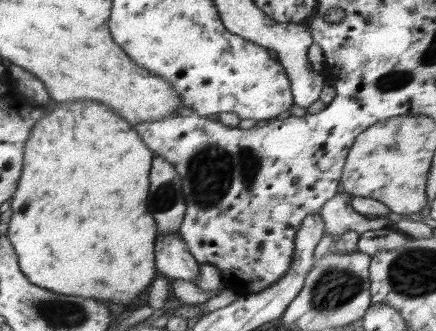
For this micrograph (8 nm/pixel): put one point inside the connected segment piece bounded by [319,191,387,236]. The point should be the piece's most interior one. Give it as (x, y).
(337, 213)

